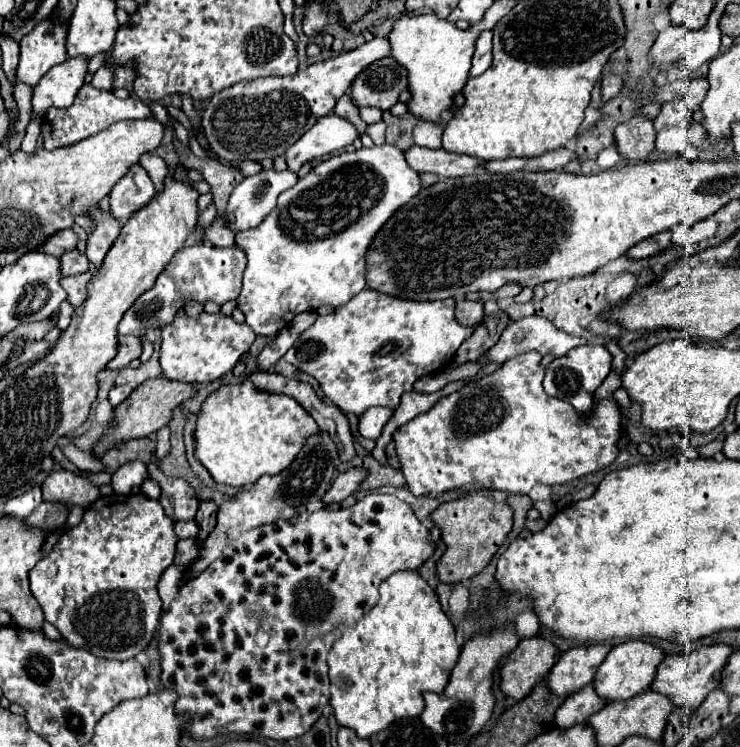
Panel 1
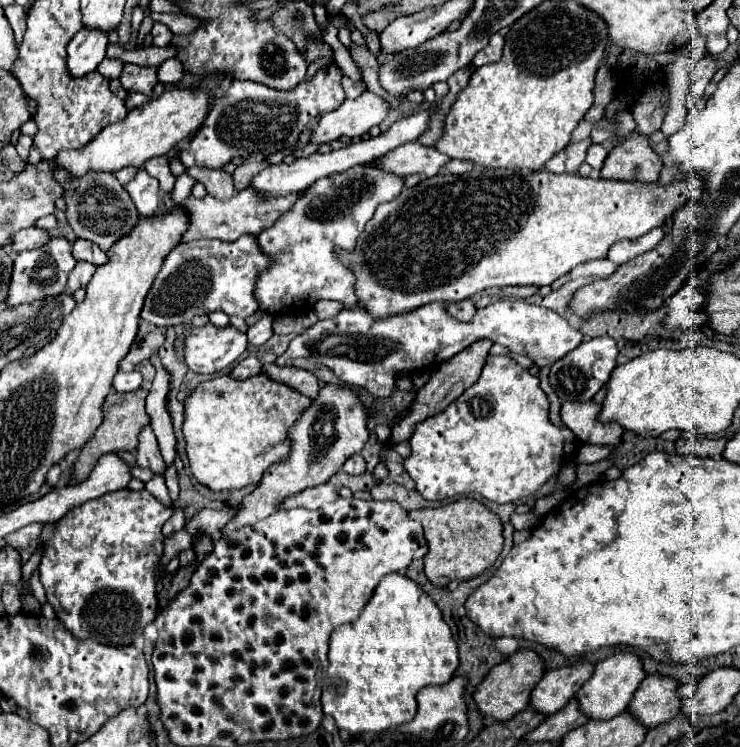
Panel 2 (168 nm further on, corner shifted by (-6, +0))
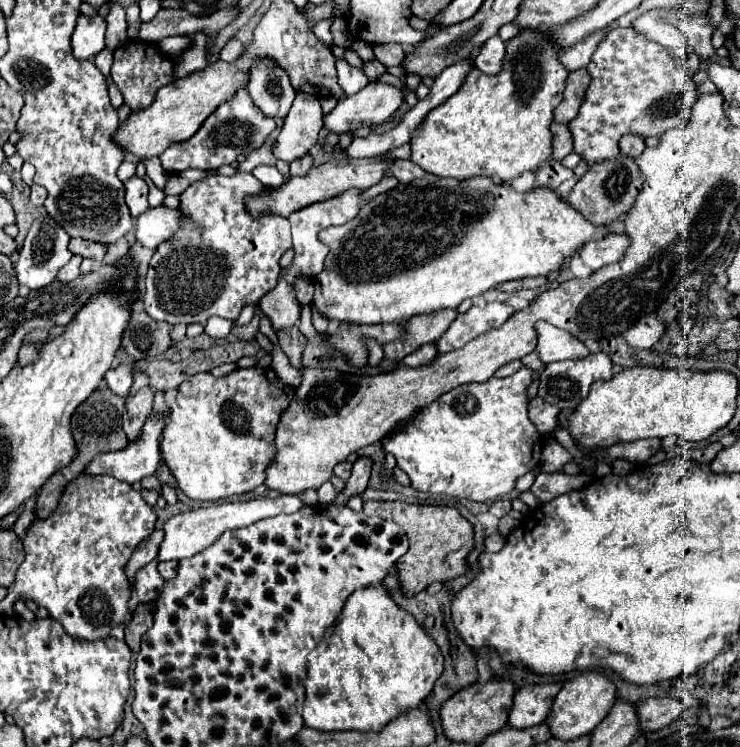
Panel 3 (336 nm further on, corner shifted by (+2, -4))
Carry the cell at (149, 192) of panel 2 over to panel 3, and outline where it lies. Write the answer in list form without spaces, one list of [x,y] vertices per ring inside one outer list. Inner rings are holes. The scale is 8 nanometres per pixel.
[[[131,177],[125,181],[125,203],[127,203],[133,219],[149,209],[147,191],[149,191],[147,183],[139,177]]]

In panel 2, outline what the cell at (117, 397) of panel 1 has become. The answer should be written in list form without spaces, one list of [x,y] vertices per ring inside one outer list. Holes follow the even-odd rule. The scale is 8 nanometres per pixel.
[[[119,371],[113,379],[113,387],[115,391],[119,393],[129,393],[129,391],[135,391],[141,387],[141,375],[137,371],[131,371],[131,373],[123,373]]]

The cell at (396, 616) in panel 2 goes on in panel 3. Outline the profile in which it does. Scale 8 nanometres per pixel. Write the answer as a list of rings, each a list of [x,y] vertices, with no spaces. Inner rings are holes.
[[[383,585],[363,587],[349,595],[341,615],[307,659],[303,723],[317,731],[381,731],[407,709],[419,707],[443,673],[443,657],[425,629],[399,609]]]

